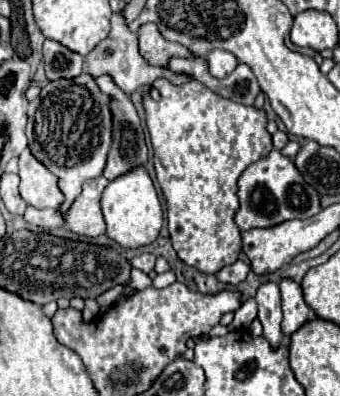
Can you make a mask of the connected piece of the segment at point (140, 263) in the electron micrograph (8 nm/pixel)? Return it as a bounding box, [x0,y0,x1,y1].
[131,253,155,273]

